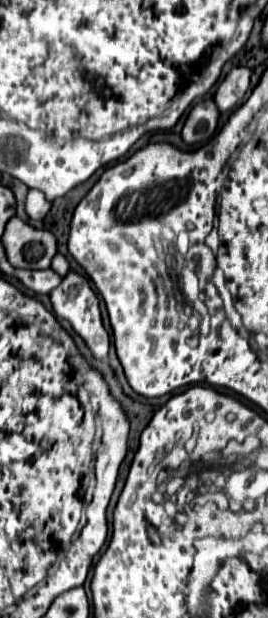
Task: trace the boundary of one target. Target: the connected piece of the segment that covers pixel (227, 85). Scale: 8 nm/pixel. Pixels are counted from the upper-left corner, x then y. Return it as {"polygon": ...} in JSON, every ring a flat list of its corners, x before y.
{"polygon":[[235,67,227,73,227,77,219,83,215,93,215,103,219,113,231,111,247,93,249,89,249,69,247,67]]}

